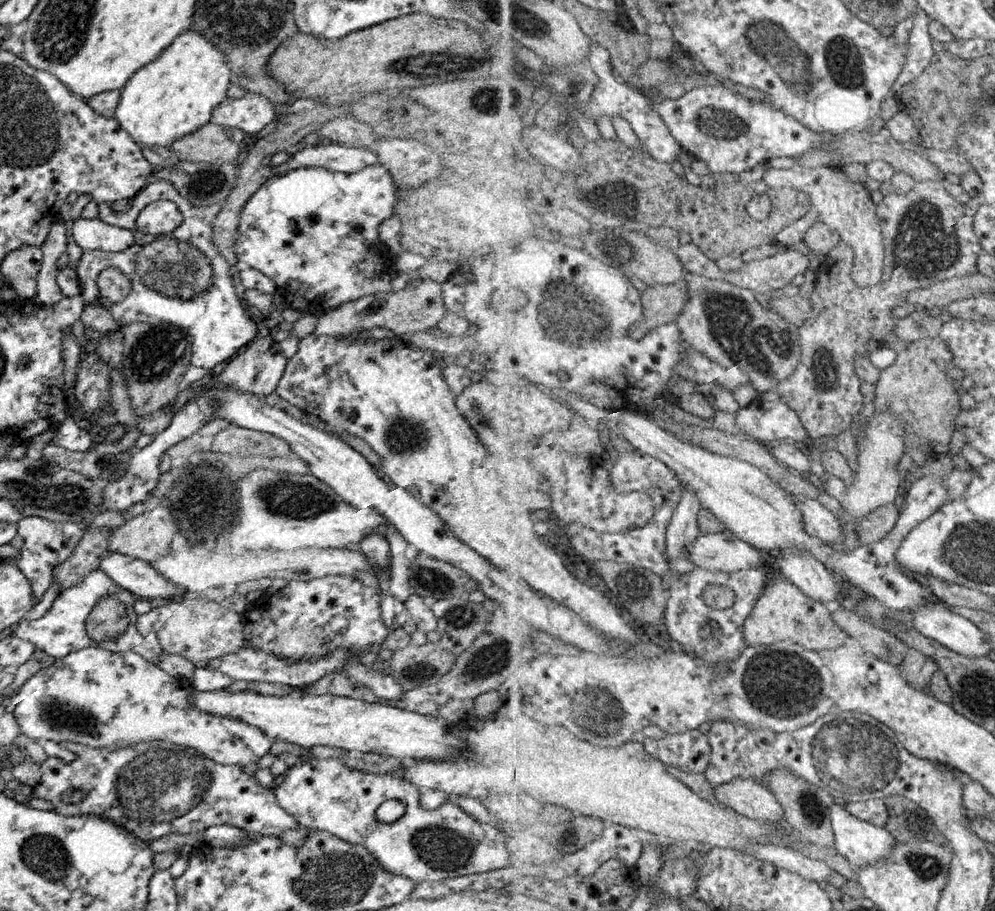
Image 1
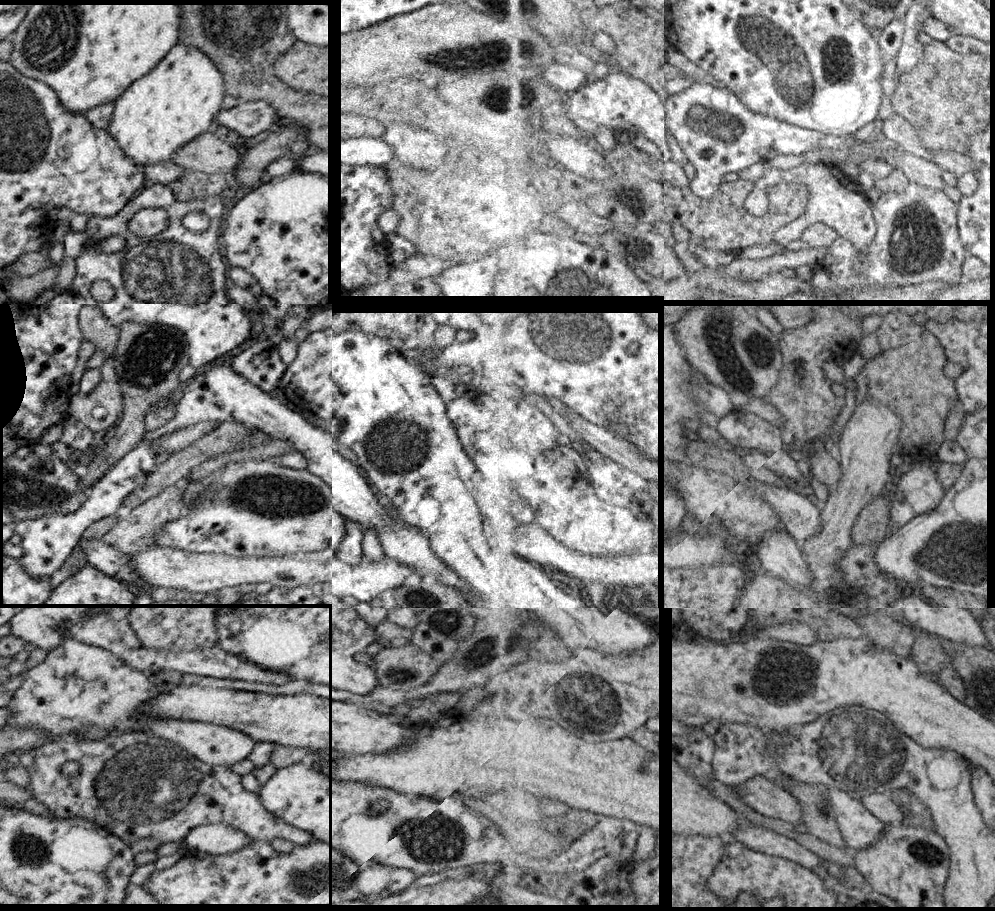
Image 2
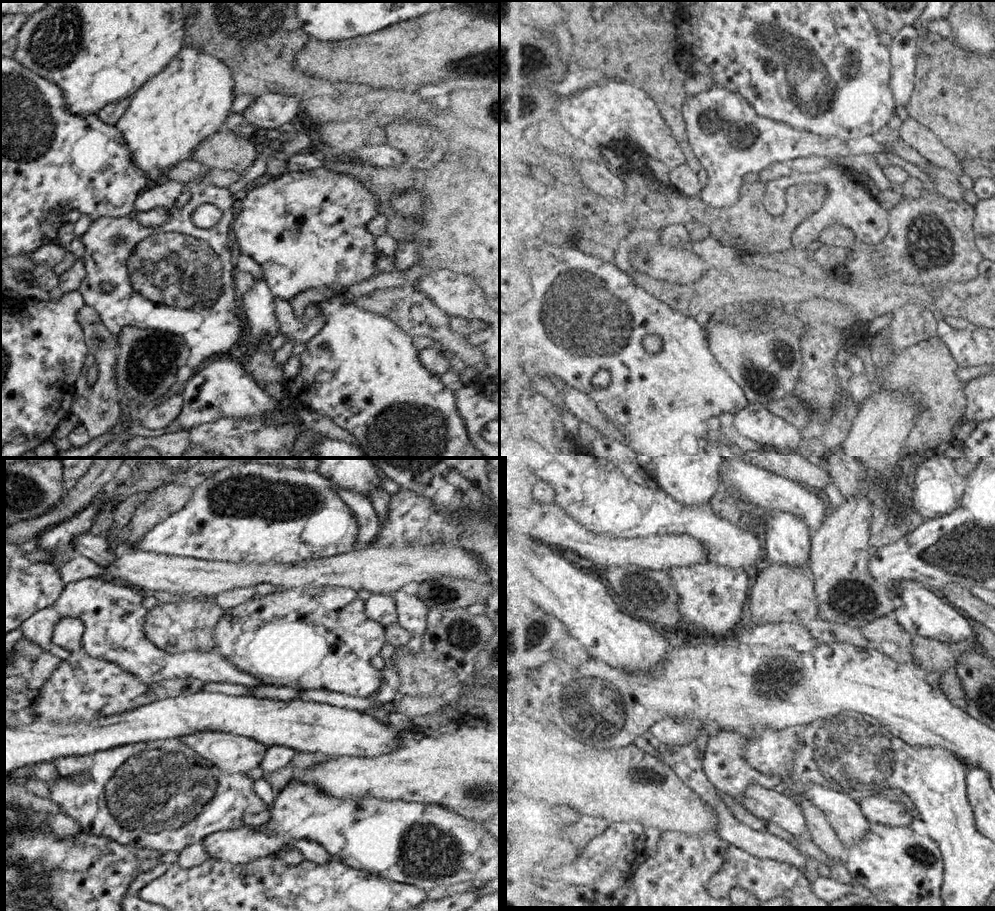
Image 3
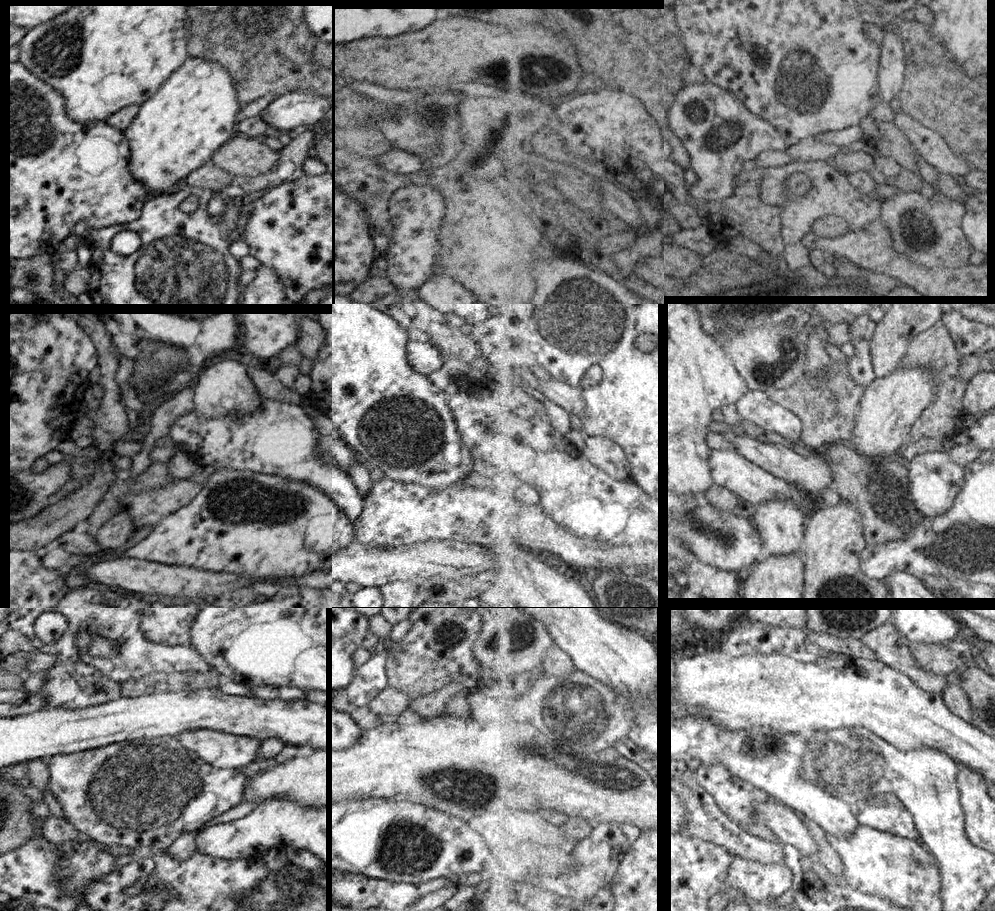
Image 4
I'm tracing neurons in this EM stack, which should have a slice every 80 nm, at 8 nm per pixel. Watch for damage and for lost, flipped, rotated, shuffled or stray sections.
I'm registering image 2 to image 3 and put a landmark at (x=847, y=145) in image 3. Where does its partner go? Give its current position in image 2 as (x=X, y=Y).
(x=833, y=143)

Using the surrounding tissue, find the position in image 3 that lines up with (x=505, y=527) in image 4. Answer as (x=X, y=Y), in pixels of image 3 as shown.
(x=519, y=523)

